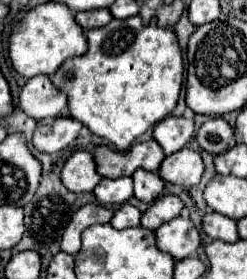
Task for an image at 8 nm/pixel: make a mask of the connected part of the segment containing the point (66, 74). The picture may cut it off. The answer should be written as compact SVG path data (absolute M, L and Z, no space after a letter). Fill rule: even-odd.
M129 17L123 21L113 19L109 25L87 31L89 49L85 55L67 59L49 79L67 95L69 115L81 121L93 135L111 141L119 151L127 151L135 137L149 127L165 119L177 105L177 97L183 83L183 55L177 37L171 29L163 29L157 21L149 25L141 23L141 17Z

